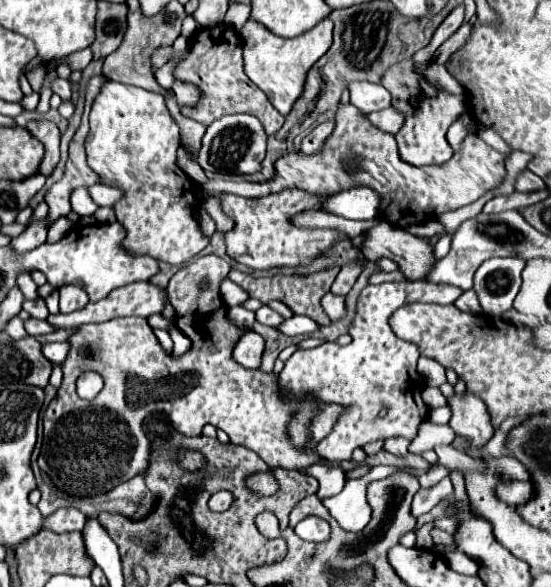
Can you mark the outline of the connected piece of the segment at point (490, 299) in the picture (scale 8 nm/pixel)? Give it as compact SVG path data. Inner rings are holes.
M491 257L473 275L473 291L485 313L499 317L511 309L521 287L521 273L527 261L521 257Z

